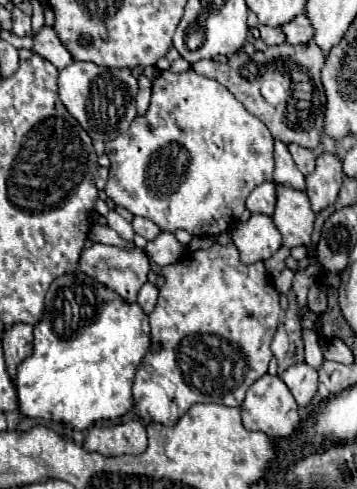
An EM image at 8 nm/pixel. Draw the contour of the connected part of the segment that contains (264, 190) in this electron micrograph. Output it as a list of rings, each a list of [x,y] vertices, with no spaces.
[[[267,181],[251,191],[247,197],[247,209],[251,213],[265,213],[271,215],[275,211],[275,183]]]

